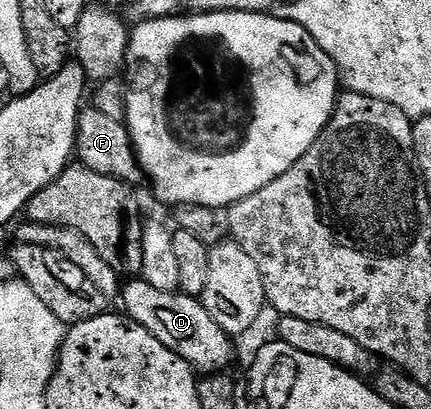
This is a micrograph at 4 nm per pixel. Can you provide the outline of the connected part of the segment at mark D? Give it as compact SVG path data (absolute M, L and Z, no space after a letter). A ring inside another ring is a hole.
M130 279L121 286L121 301L125 316L132 317L136 323L144 326L153 337L160 339L160 343L164 343L164 347L180 355L188 364L193 365L195 370L206 375L217 374L225 370L225 365L233 359L231 334L224 332L220 323L216 323L216 319L208 315L199 298L189 297L181 291L159 291L157 287L152 287L152 283Z

